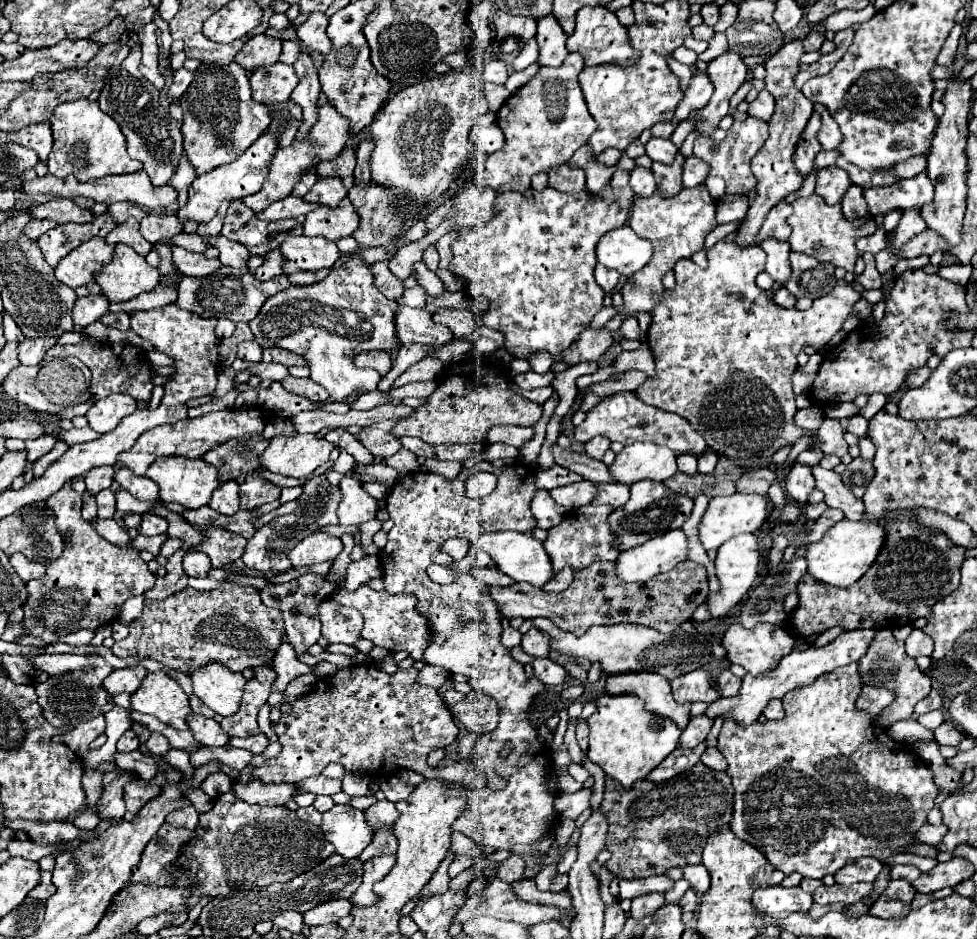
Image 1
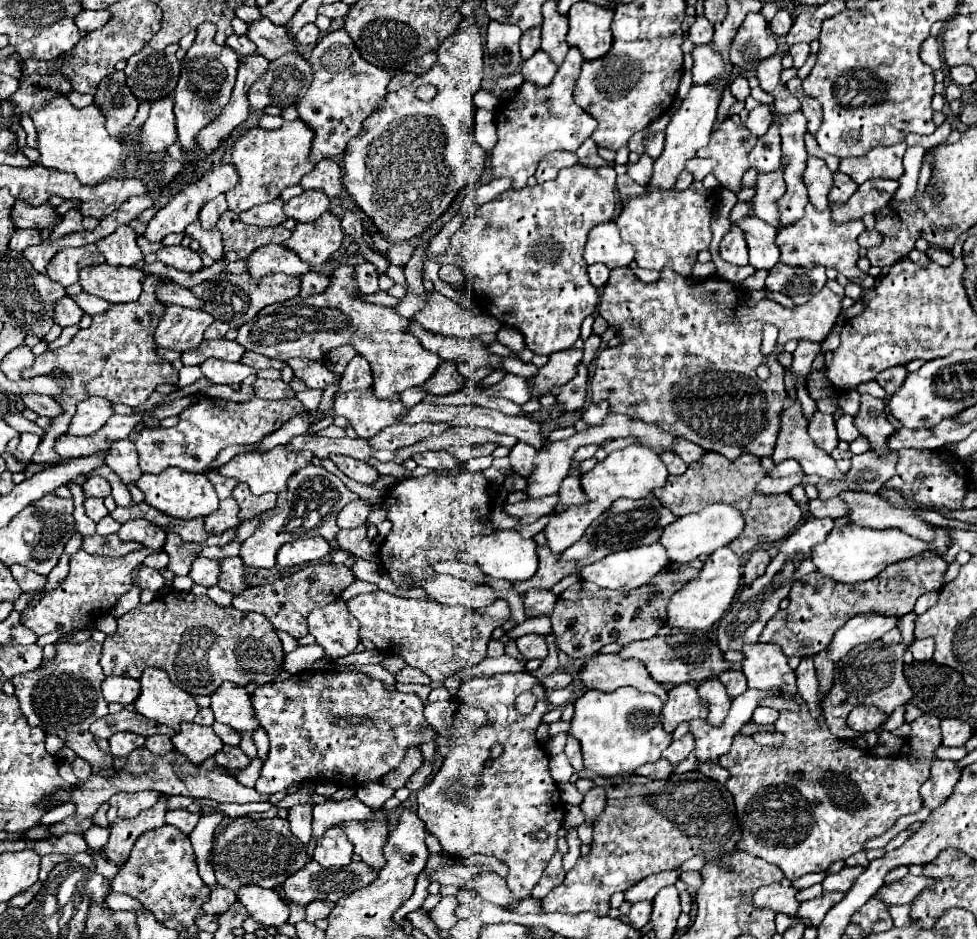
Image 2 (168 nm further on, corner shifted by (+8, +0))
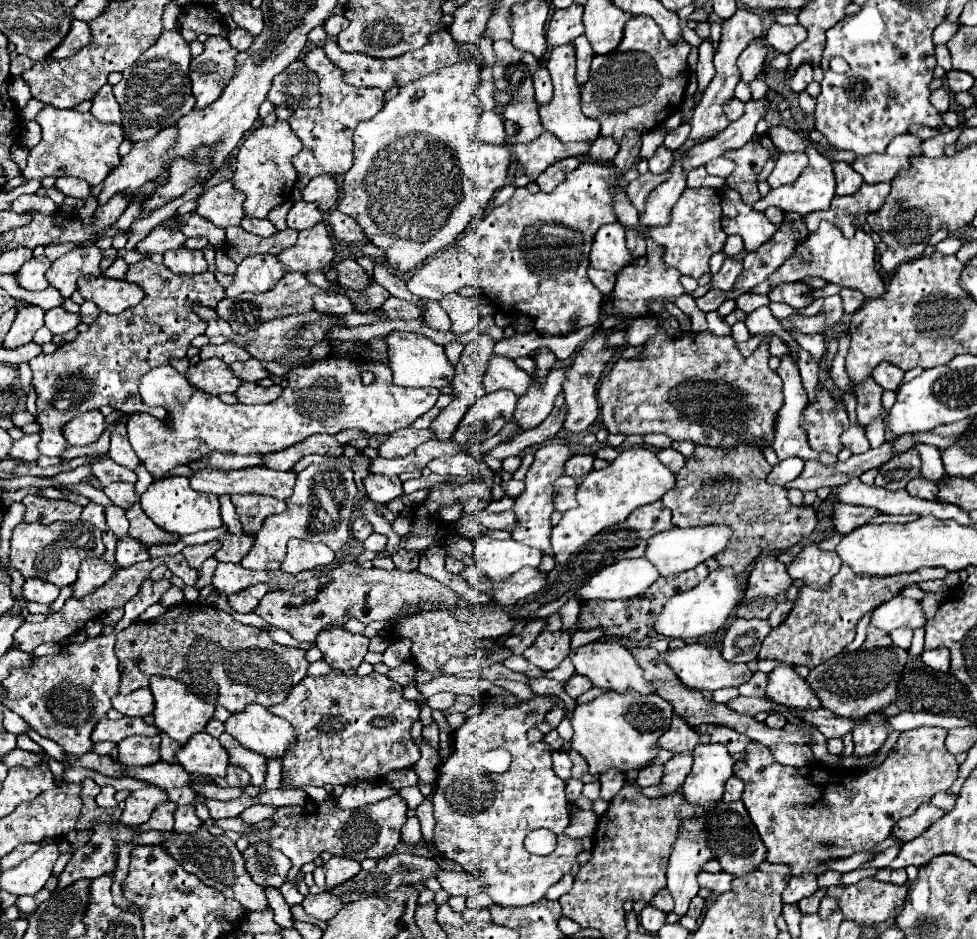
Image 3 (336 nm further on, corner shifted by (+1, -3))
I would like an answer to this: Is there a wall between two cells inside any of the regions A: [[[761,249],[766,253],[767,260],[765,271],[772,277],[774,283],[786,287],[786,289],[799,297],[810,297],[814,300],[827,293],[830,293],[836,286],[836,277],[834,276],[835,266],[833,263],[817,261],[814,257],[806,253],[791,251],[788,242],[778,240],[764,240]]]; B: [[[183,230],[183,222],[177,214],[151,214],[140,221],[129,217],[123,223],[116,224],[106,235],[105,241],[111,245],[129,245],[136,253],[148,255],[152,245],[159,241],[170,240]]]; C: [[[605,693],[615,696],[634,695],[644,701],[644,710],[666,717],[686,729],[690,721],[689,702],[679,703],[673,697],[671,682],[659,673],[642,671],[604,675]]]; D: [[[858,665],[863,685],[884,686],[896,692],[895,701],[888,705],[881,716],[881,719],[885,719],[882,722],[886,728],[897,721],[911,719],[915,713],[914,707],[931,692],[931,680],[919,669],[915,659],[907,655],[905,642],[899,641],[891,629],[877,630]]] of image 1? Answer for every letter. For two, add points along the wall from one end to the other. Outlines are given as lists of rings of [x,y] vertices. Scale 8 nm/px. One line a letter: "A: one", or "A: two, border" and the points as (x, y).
A: two, border (791, 251), (788, 256), (791, 274), (782, 285)
B: two, border (139, 221), (141, 235), (153, 243)
C: one
D: one

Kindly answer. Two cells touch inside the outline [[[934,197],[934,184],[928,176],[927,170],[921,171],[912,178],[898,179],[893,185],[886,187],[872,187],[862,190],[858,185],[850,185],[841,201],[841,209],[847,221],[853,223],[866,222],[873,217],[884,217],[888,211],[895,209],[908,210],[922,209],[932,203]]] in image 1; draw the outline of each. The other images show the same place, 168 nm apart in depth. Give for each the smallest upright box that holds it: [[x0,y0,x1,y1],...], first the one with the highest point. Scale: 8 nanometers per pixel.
[[863,170,934,217],[841,185,873,223]]

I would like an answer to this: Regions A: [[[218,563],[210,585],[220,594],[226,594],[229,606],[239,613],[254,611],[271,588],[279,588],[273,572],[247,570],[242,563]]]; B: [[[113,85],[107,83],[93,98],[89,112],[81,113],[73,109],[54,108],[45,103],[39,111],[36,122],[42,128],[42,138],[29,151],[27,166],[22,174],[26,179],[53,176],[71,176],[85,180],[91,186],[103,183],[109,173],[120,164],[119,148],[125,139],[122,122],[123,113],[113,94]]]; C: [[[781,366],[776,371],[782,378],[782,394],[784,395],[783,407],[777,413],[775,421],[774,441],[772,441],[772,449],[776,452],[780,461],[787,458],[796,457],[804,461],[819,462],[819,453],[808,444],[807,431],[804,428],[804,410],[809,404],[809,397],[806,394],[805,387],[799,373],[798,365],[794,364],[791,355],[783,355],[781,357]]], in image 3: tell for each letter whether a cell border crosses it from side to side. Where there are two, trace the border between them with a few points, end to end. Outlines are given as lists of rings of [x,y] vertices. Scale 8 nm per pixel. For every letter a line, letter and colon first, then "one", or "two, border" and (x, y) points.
A: two, border (271, 587), (265, 582), (257, 582), (241, 590), (234, 591), (227, 596)
B: two, border (91, 111), (101, 121), (121, 125)
C: one

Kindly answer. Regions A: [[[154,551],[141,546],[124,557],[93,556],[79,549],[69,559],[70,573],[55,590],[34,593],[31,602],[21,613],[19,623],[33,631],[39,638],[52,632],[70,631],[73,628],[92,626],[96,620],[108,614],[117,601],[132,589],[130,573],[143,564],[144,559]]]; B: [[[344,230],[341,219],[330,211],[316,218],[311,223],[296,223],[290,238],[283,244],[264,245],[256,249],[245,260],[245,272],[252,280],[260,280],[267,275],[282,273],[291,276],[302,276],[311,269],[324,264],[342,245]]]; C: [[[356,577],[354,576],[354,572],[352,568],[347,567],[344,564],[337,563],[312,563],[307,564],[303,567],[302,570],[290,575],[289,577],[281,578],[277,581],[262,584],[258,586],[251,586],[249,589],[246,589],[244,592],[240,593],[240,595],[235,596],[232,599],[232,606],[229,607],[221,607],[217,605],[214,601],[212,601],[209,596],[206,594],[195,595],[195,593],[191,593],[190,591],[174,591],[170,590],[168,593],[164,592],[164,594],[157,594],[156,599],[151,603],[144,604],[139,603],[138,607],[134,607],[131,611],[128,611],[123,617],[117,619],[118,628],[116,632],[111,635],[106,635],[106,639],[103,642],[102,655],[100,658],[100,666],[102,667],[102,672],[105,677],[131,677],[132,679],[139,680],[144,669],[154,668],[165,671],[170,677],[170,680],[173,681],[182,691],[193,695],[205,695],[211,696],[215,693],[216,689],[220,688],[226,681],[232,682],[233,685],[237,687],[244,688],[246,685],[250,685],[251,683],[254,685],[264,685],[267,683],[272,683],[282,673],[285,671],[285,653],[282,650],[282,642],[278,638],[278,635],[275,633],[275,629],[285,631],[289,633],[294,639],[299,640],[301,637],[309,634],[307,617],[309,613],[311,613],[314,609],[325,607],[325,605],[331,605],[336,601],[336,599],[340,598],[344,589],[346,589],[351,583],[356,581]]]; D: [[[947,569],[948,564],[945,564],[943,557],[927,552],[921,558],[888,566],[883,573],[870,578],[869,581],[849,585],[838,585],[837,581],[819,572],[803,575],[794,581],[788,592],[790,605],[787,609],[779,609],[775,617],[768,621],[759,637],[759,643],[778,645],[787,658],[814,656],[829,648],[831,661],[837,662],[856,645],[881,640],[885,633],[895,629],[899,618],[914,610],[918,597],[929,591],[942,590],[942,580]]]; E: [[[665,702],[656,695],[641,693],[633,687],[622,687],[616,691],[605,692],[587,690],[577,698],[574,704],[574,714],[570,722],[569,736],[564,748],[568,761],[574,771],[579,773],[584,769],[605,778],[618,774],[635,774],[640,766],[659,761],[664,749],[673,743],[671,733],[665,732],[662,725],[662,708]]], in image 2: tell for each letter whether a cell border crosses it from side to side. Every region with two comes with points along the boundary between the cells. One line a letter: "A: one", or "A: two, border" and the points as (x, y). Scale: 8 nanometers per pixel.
A: one
B: two, border (283, 243), (287, 249), (312, 268)
C: two, border (232, 606), (240, 611), (260, 613), (275, 628)
D: two, border (899, 617), (879, 611), (855, 614), (833, 635), (829, 642), (829, 647)
E: two, border (569, 736), (571, 735), (579, 743), (580, 755), (585, 768)

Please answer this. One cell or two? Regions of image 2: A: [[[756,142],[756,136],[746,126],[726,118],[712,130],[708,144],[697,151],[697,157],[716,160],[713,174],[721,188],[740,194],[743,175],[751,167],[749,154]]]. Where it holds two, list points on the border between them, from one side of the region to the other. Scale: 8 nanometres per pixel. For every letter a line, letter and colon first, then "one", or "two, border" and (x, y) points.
A: one

